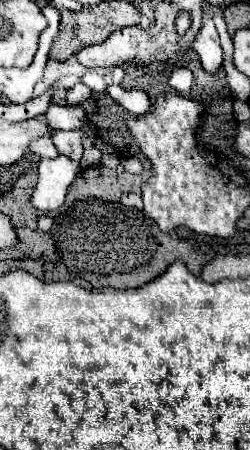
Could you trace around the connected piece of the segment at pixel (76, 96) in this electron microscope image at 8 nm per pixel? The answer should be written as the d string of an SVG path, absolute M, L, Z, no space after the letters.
M74 85L70 91L68 91L68 105L78 105L82 101L86 101L90 97L90 89L86 85Z

